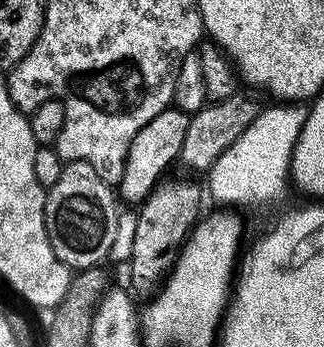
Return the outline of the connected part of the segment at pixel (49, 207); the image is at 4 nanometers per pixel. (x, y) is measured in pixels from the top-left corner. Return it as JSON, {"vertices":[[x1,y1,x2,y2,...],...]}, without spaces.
{"vertices":[[66,162,59,180,45,196,45,227,57,259,70,271,92,270,102,265,117,242,117,202,114,187,108,186,86,162]]}

